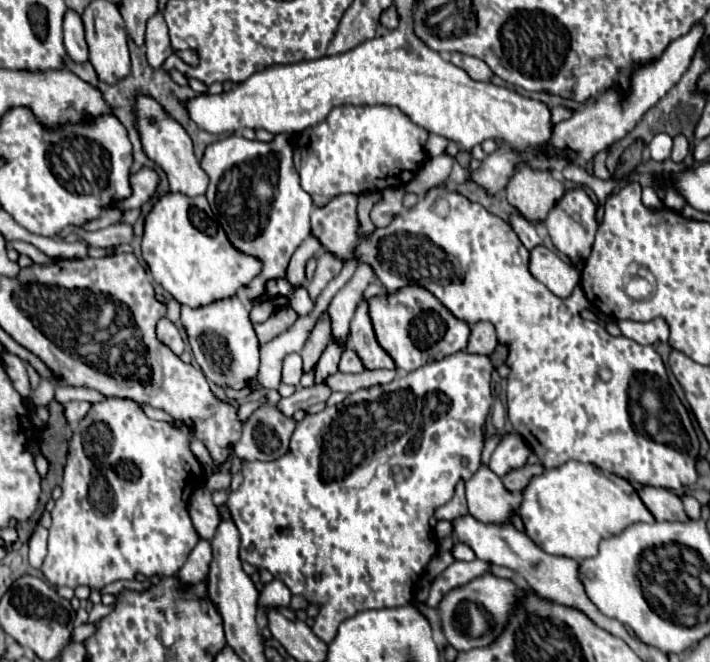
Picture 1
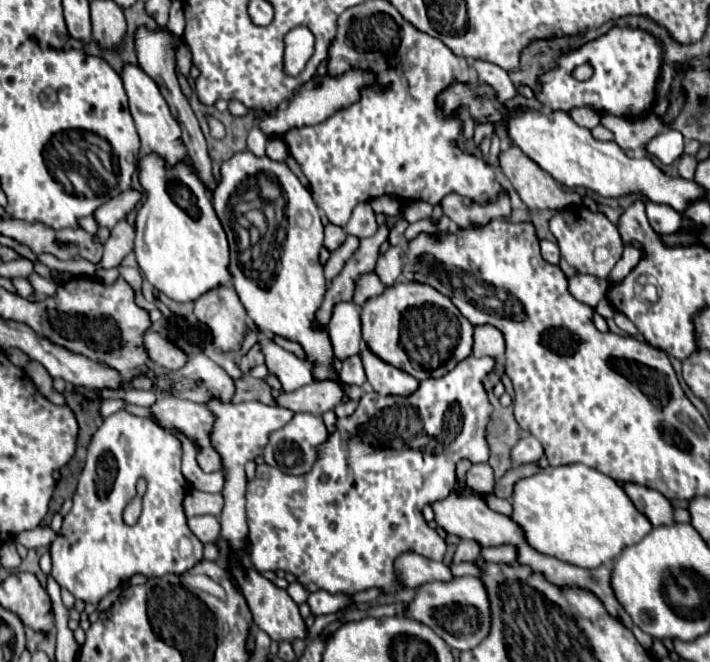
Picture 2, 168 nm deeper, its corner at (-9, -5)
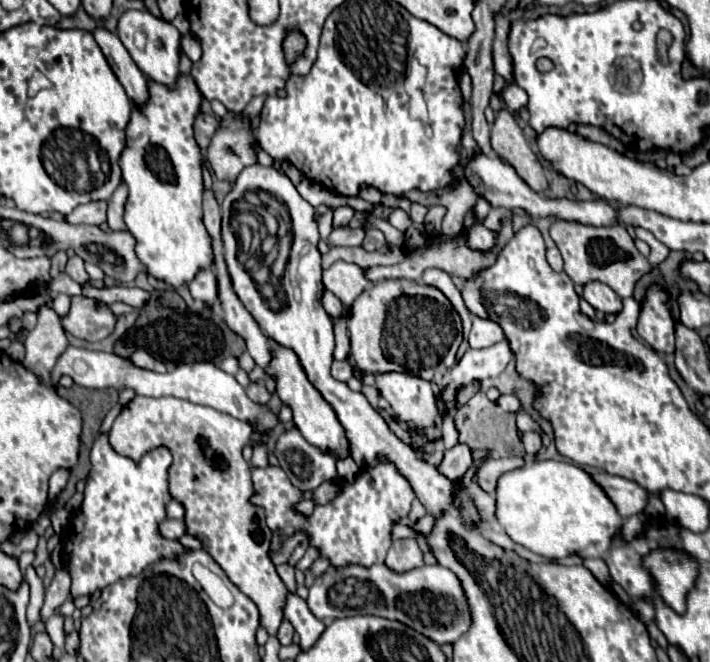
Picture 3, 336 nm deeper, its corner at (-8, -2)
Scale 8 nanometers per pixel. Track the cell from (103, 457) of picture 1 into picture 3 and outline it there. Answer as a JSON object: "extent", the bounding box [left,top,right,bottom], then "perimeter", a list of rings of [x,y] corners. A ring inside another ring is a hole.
{"extent":[61,432,187,596],"perimeter":[[[109,432],[99,434],[91,448],[91,472],[85,482],[83,502],[79,510],[73,514],[69,526],[61,536],[63,544],[63,568],[71,576],[71,596],[91,596],[105,586],[127,578],[137,576],[147,566],[159,560],[175,560],[187,552],[187,548],[179,540],[169,540],[161,534],[159,526],[167,518],[167,502],[169,502],[169,466],[173,462],[171,450],[167,446],[157,446],[135,464],[131,458],[117,454],[109,444]]]}

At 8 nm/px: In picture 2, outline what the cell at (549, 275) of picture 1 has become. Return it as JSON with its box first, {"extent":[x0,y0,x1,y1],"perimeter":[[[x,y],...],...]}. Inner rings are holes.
{"extent":[568,275,610,307],"perimeter":[[[574,275],[572,279],[568,279],[568,287],[570,287],[570,293],[590,305],[590,307],[596,307],[600,303],[600,299],[606,297],[608,293],[608,287],[610,287],[610,281],[606,279],[596,279],[592,275]]]}

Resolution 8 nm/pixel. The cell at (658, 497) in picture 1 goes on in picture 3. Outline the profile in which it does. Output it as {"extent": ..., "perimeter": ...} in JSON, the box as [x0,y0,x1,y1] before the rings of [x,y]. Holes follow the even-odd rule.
{"extent":[593,472,649,518],"perimeter":[[[607,472],[593,474],[593,478],[607,492],[607,496],[617,506],[617,510],[623,518],[643,512],[645,506],[649,504],[647,490],[641,488],[639,484],[635,484],[633,480],[627,480],[621,476],[609,476]]]}

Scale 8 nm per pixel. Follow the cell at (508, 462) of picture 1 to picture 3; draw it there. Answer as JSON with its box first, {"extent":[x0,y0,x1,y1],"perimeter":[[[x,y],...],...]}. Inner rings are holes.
{"extent":[523,432,541,454],"perimeter":[[[537,432],[523,434],[523,446],[525,446],[527,454],[537,454],[541,448],[541,436]]]}

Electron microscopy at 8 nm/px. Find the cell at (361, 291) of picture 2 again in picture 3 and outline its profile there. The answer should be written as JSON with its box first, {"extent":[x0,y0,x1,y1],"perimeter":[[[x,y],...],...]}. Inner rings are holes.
{"extent":[323,262,371,308],"perimeter":[[[335,262],[331,268],[323,272],[323,284],[329,292],[333,292],[347,308],[351,308],[353,300],[371,286],[365,276],[365,270],[357,264]]]}

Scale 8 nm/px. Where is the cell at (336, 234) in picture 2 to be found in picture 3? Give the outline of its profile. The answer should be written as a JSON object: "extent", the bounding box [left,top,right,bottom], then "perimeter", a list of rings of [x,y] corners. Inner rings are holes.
{"extent":[333,206,355,228],"perimeter":[[[341,206],[333,212],[333,228],[341,228],[341,226],[347,226],[349,220],[353,218],[355,210],[349,208],[349,206]]]}

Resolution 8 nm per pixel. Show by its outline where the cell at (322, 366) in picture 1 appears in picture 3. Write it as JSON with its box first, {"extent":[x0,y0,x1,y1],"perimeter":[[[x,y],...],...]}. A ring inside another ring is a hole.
{"extent":[323,292,347,318],"perimeter":[[[325,292],[323,294],[323,308],[331,318],[341,318],[347,316],[347,308],[343,306],[343,302],[333,294],[333,292]]]}

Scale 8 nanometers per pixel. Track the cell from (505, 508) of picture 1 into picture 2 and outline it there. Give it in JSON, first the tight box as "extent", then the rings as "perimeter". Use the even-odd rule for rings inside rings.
{"extent":[466,463,494,493],"perimeter":[[[476,463],[466,471],[466,483],[478,493],[492,493],[494,473],[488,463]]]}

